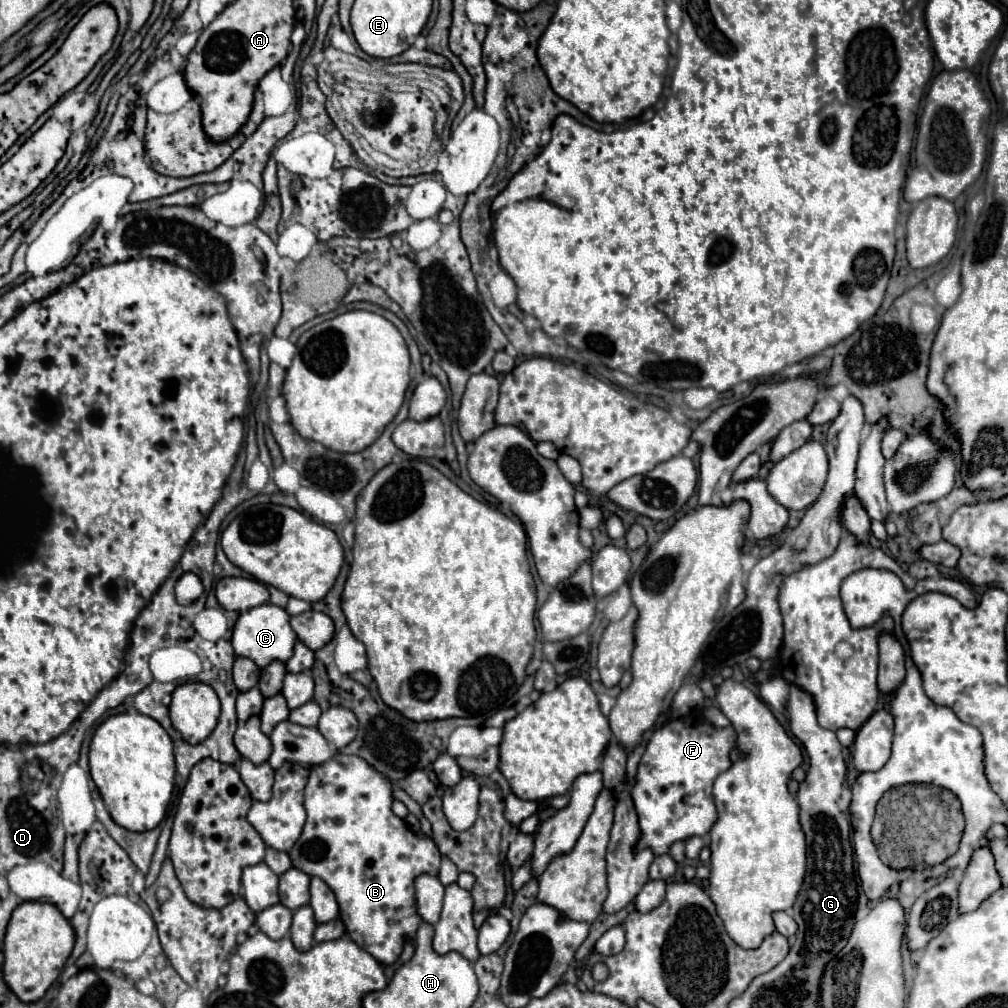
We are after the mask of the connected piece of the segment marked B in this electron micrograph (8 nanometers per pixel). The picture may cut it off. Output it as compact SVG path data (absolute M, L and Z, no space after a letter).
M336 753L324 765L316 765L310 771L306 785L306 825L300 839L290 851L292 865L310 877L320 877L336 895L340 905L340 919L346 925L346 935L366 953L370 953L382 965L398 961L404 943L414 941L422 923L416 911L416 877L428 873L438 875L440 851L436 843L424 835L412 833L410 825L392 813L392 781L370 767L358 755Z

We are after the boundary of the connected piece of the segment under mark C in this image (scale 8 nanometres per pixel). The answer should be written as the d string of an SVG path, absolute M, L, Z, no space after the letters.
M264 603L260 607L252 607L240 613L234 625L234 635L232 635L234 653L252 659L258 667L264 667L272 661L288 661L288 657L292 657L294 643L296 643L296 633L290 627L290 615L282 607L272 603Z

